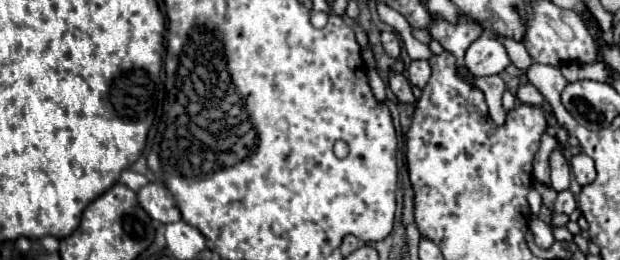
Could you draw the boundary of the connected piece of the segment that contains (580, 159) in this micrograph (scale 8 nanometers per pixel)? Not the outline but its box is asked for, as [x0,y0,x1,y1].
[571,153,595,185]

